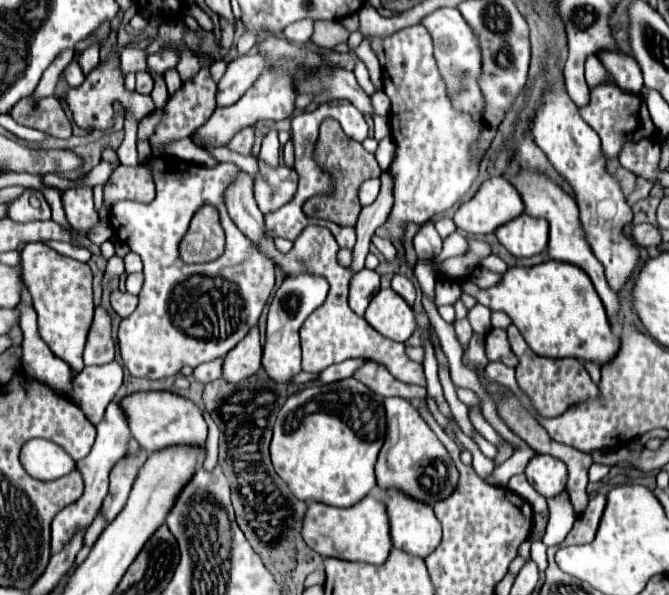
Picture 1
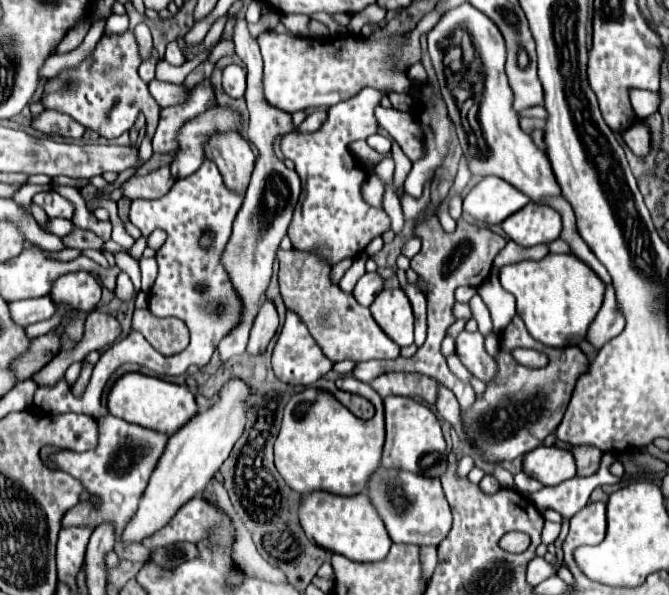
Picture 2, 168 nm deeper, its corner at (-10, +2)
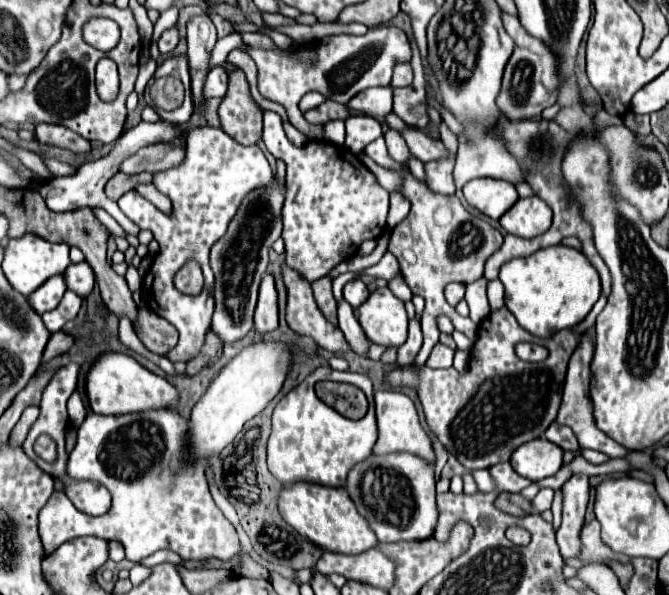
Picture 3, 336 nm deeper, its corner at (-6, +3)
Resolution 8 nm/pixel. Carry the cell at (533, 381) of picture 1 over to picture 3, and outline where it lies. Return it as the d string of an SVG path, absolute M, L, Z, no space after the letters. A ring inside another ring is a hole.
M500 308L480 324L466 374L458 374L454 368L432 370L422 366L412 380L412 366L398 366L388 372L384 380L392 386L412 388L414 384L430 430L464 468L490 468L508 462L518 446L540 438L556 420L562 402L566 366L576 344L578 334L572 330L556 332L544 340L536 338L516 322L508 308ZM520 342L542 344L550 354L540 364L524 362L514 354L514 346Z

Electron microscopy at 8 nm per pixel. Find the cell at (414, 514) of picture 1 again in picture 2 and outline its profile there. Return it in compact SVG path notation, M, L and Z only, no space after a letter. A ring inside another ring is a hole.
M380 465L380 469L376 469L374 475L370 475L366 493L370 497L370 503L382 517L392 543L438 545L452 527L452 513L442 493L440 479L422 477L398 469L382 469Z

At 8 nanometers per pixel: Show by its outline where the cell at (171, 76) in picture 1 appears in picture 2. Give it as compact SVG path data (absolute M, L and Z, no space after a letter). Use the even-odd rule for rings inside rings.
M176 41L168 43L164 59L166 59L168 63L172 63L172 65L182 65L182 63L184 63L184 55L182 55L182 49L178 47L178 43L176 43Z

